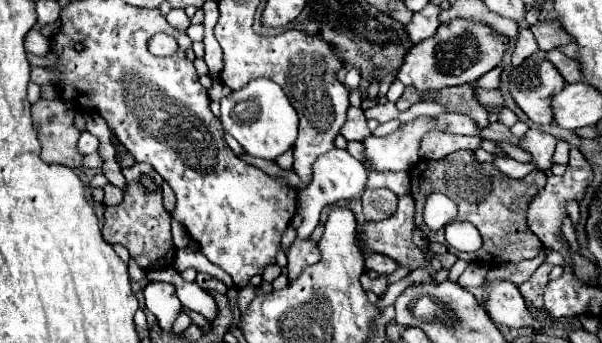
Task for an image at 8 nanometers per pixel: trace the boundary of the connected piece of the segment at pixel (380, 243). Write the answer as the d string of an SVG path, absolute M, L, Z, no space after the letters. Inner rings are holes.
M407 194L407 196L401 196L399 198L399 208L393 216L381 220L381 222L363 222L357 230L357 244L361 250L371 250L371 252L377 252L377 254L385 254L389 258L393 258L397 264L403 264L403 266L409 266L411 270L417 270L417 268L423 268L423 262L425 262L425 256L423 252L413 244L413 198Z

